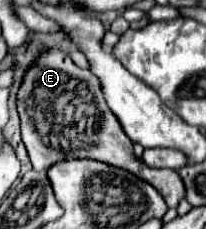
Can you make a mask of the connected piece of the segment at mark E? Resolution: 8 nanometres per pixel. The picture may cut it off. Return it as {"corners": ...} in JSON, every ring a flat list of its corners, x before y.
{"corners":[[50,47,38,53,36,61,22,77,16,101,22,141,36,171,46,171,46,167,50,167,50,163,58,163,58,159,98,159,126,169,154,185,172,209,176,209,180,199,184,199,186,189,182,187,178,171,148,167,134,155,130,139,122,131,118,119,110,115,106,101,102,99,98,79,94,79,88,69,76,67,64,51]]}

